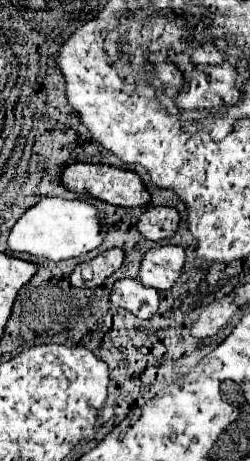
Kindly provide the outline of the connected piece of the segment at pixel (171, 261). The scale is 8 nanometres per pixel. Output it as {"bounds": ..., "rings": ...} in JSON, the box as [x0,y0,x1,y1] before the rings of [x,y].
{"bounds":[139,245,185,289],"rings":[[[177,245],[153,247],[143,253],[143,261],[139,267],[139,281],[145,287],[153,289],[171,289],[177,277],[181,275],[185,263],[185,251]]]}

